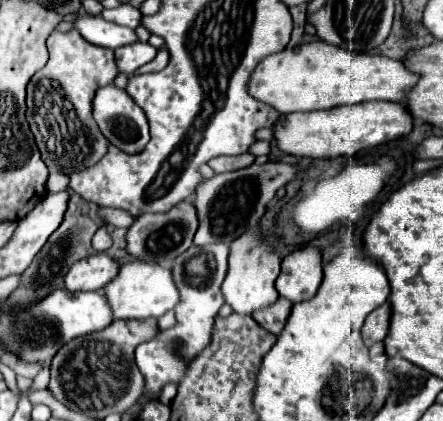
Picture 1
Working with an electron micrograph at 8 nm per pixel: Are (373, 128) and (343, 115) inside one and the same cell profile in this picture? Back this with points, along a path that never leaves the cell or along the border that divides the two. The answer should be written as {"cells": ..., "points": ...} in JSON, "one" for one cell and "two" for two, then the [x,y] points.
{"cells":"one","points":[[356,129]]}

